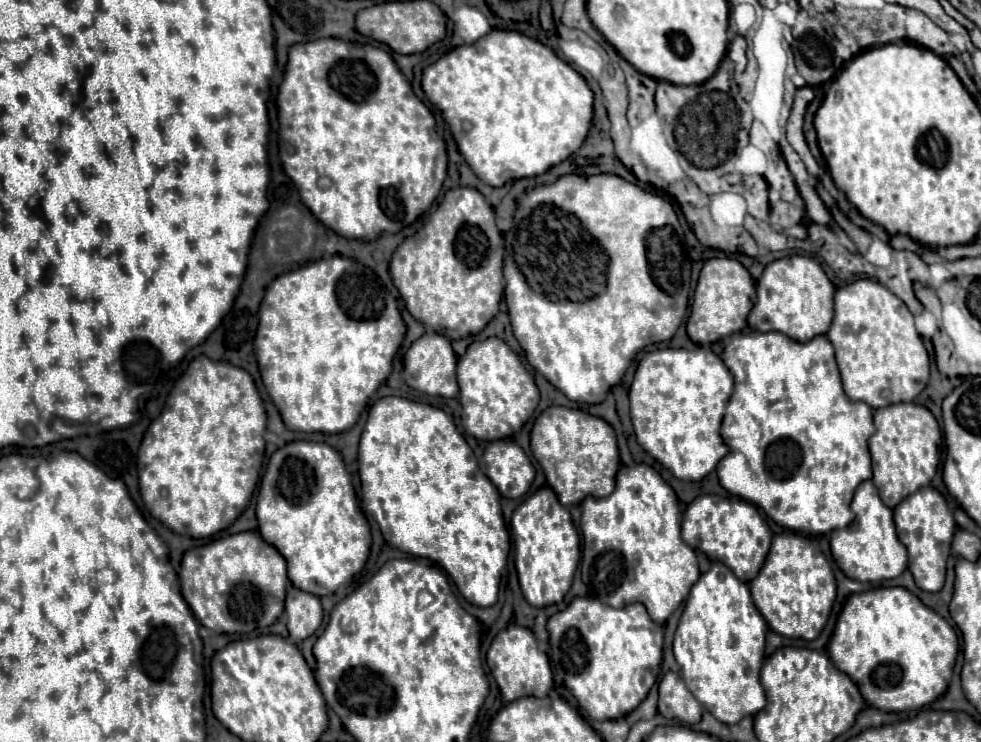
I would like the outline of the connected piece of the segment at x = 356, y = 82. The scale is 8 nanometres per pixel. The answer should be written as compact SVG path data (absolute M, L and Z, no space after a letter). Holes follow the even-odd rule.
M338 38L294 44L288 52L276 104L284 172L300 188L302 202L312 214L338 236L372 242L384 232L396 234L426 212L440 194L448 166L444 140L436 132L434 116L416 98L388 52L374 46L346 44ZM322 178L330 180L328 188L322 188Z

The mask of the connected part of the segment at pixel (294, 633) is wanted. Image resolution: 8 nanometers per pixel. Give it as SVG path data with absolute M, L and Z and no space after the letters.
M290 588L286 596L286 618L290 640L300 644L308 636L312 636L322 624L322 604L320 598L302 592L298 588Z

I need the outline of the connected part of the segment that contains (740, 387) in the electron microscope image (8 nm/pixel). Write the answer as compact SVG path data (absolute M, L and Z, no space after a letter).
M740 332L740 334L730 336L728 342L730 344L724 348L722 360L726 362L726 366L734 374L736 384L734 384L734 394L726 406L726 416L722 420L722 438L728 444L728 454L722 458L722 462L718 466L720 484L728 492L732 492L734 496L740 496L740 498L750 500L752 504L760 506L770 520L774 520L776 524L780 524L784 528L800 530L800 532L806 532L808 536L830 534L834 528L846 528L846 524L850 524L850 520L854 520L854 512L850 512L850 500L854 498L858 484L872 478L872 460L870 460L870 450L868 450L868 438L874 434L874 424L872 424L874 410L866 402L848 400L848 396L844 394L840 372L838 372L836 358L834 358L834 346L830 344L830 340L826 336L816 336L814 340L800 344L800 342L794 342L780 332L768 332L768 334L762 334L762 332L744 334L744 332Z

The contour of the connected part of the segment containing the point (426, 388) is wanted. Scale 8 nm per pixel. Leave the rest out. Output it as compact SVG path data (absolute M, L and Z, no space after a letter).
M426 332L422 338L418 338L404 356L404 380L410 388L418 392L426 392L430 396L442 396L442 398L456 398L458 394L458 382L456 382L456 354L450 346L450 342L438 334L438 332Z

